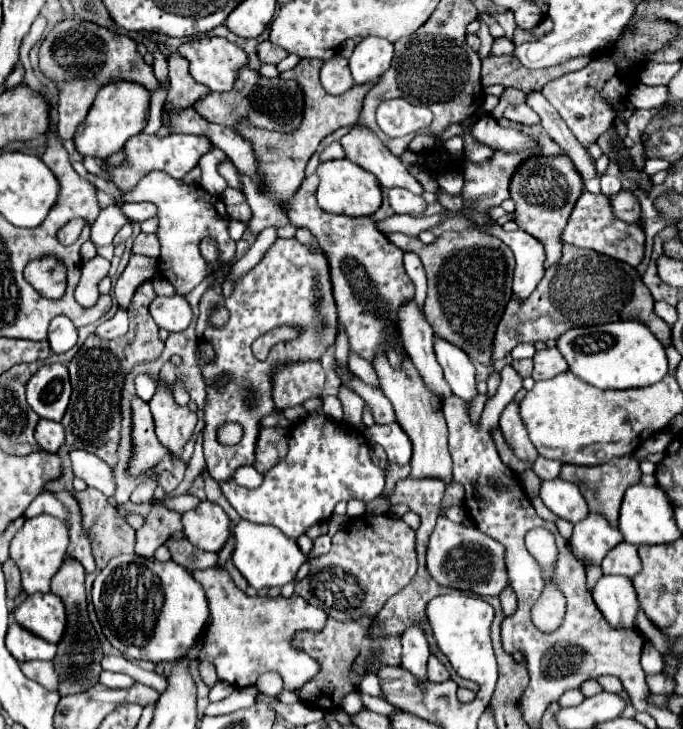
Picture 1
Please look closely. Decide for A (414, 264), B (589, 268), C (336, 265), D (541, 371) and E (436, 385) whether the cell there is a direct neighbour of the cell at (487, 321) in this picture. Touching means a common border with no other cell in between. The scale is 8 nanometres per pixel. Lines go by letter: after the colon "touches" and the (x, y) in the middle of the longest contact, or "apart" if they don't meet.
A: touches (425, 274)
B: touches (496, 327)
C: touches (395, 244)
D: apart
E: touches (428, 322)

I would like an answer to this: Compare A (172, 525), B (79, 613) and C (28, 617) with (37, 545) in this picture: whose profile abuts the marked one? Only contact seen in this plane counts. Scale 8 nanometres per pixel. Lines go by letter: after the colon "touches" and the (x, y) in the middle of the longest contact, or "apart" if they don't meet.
A: apart
B: touches (55, 573)
C: touches (38, 592)

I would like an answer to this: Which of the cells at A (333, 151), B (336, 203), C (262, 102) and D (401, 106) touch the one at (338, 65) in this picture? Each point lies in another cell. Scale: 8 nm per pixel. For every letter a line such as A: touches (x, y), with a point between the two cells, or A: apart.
A: apart
B: apart
C: apart
D: apart

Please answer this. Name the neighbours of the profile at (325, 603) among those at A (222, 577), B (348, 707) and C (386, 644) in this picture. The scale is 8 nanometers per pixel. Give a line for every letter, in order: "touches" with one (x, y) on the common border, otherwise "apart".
A: touches (312, 604)
B: apart
C: touches (349, 619)

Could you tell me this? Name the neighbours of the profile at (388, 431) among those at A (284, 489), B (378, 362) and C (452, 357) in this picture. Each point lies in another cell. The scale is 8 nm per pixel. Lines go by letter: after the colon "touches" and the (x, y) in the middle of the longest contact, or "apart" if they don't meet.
A: touches (365, 437)
B: touches (408, 437)
C: apart

